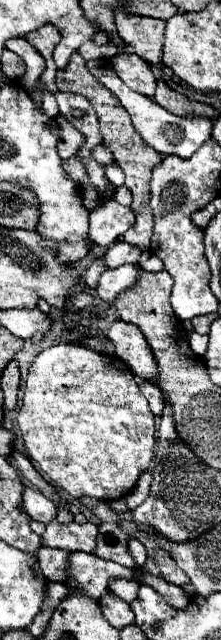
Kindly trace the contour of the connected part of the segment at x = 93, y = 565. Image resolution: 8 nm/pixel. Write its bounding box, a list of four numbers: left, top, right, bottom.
[66,551,134,601]

